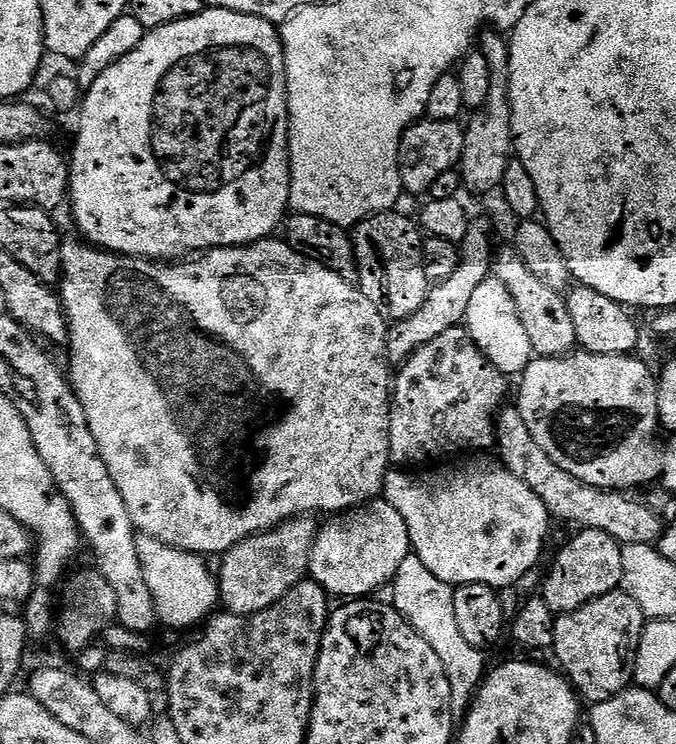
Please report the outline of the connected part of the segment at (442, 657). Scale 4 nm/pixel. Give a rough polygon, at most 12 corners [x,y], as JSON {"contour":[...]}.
{"contour":[[409,554],[392,607],[438,654],[452,715],[484,683],[485,653],[454,615],[453,585]]}

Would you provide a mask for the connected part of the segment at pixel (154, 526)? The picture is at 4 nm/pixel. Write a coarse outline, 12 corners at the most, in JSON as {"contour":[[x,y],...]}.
{"contour":[[280,238],[60,245],[137,533],[375,501],[389,325]]}

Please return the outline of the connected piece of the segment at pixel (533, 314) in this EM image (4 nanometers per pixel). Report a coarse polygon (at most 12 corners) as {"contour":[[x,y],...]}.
{"contour":[[509,246],[491,275],[537,357],[577,347],[567,299]]}

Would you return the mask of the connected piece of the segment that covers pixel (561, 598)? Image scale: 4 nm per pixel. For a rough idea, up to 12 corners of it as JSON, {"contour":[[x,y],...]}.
{"contour":[[585,528],[544,580],[546,606],[574,612],[617,591],[622,546]]}

